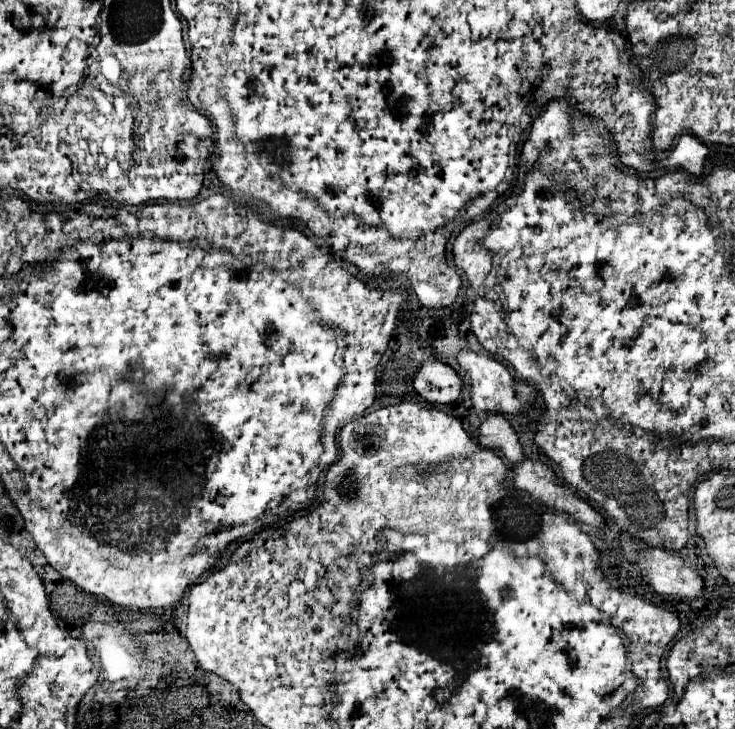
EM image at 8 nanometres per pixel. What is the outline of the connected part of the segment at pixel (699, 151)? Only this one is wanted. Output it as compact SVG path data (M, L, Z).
M690 135L690 141L680 141L676 149L668 151L662 167L684 167L692 175L700 175L704 171L704 161L708 157L708 147Z

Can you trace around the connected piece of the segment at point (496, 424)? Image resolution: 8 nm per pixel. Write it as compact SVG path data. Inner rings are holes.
M490 415L480 427L480 445L486 449L500 451L510 463L520 463L524 459L524 449L518 441L516 431L502 415Z

